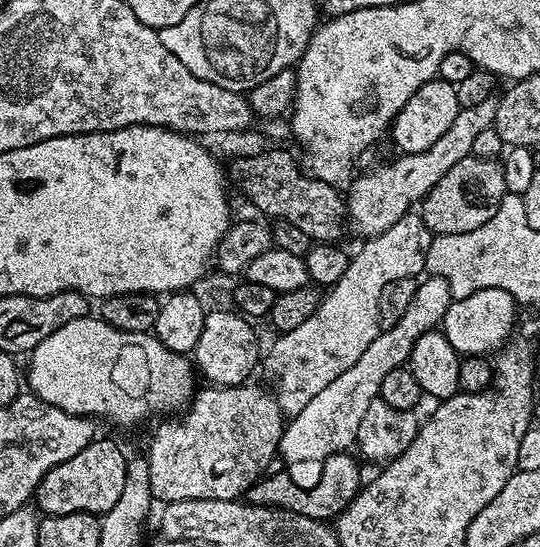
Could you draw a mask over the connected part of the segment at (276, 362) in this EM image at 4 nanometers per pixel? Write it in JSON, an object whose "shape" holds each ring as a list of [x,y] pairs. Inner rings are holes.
{"shape":[[[417,213],[403,215],[385,233],[374,235],[357,253],[348,260],[345,274],[335,287],[320,300],[319,307],[306,318],[296,329],[282,332],[263,357],[263,365],[273,375],[277,383],[275,390],[276,403],[280,411],[291,418],[309,405],[341,373],[355,365],[365,350],[379,336],[379,298],[385,285],[392,281],[416,278],[425,270],[425,259],[428,257],[429,245],[432,241],[431,231],[423,223],[422,216]]]}

